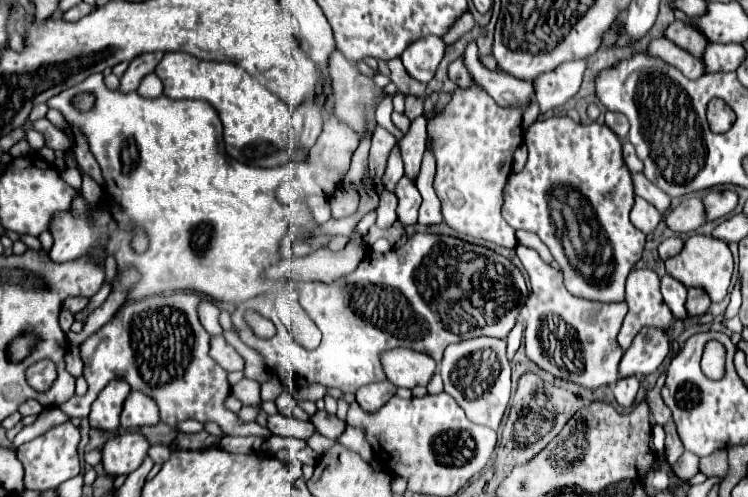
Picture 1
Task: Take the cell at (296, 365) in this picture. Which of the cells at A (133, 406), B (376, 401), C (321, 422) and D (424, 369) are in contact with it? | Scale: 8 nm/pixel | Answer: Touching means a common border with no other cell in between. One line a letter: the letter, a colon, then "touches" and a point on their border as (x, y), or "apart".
A: apart
B: touches (370, 383)
C: apart
D: touches (404, 347)

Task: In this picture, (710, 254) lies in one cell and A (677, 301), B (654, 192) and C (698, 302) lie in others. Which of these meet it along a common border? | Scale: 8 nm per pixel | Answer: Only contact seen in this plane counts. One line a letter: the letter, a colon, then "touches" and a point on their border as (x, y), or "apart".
A: touches (677, 279)
B: apart
C: touches (705, 292)

